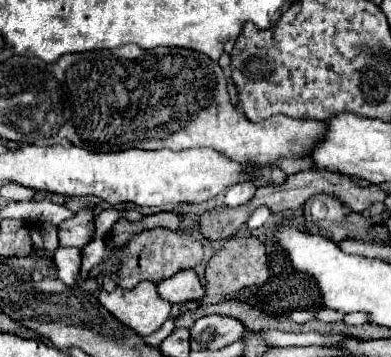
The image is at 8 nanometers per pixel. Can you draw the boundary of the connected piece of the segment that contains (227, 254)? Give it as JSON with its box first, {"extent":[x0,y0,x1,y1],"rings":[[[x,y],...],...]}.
{"extent":[199,236,269,304],"rings":[[[257,236],[247,238],[229,238],[225,246],[207,262],[205,268],[205,296],[199,300],[201,304],[215,304],[227,294],[235,294],[241,288],[249,286],[263,286],[269,280],[269,268],[267,268],[267,254],[265,246]]]}

